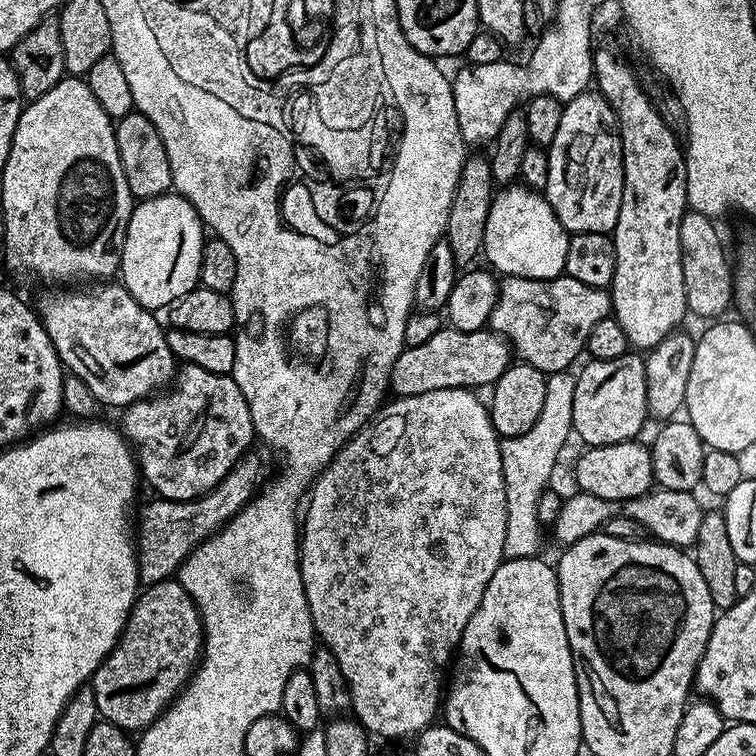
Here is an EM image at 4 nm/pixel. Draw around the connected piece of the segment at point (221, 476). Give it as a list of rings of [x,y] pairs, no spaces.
[[[181,363],[171,385],[155,394],[149,394],[143,400],[136,400],[123,409],[124,424],[122,423],[122,431],[124,439],[128,441],[137,461],[139,471],[142,473],[143,479],[148,480],[148,484],[153,488],[157,497],[166,500],[197,500],[199,496],[206,495],[211,488],[218,486],[226,478],[226,474],[236,467],[236,463],[240,461],[240,457],[249,451],[248,446],[252,440],[254,442],[254,433],[252,431],[252,419],[250,418],[250,406],[246,406],[246,398],[242,398],[242,390],[238,390],[238,386],[233,382],[231,375],[223,376],[222,374],[214,374],[210,370],[202,370],[202,366],[194,366],[193,364]]]

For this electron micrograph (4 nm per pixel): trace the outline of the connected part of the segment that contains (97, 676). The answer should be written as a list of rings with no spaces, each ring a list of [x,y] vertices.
[[[179,579],[163,580],[149,584],[137,595],[136,605],[128,616],[120,640],[112,652],[92,675],[90,687],[94,690],[94,702],[98,702],[100,716],[129,734],[148,728],[164,713],[165,708],[180,695],[180,689],[192,678],[202,656],[202,625],[200,611],[186,594]]]

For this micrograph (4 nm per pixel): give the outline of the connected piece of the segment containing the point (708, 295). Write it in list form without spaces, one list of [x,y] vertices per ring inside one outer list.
[[[687,211],[680,227],[680,253],[682,254],[682,282],[686,286],[688,312],[696,316],[720,318],[727,308],[733,307],[732,281],[734,268],[730,256],[724,253],[724,244],[720,241],[717,221],[701,212]]]

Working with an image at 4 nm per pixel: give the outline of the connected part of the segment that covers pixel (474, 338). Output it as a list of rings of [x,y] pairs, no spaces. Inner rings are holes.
[[[441,326],[438,334],[418,346],[407,346],[399,354],[390,370],[388,386],[393,397],[430,394],[430,390],[480,387],[495,384],[513,363],[514,353],[507,340],[491,330],[467,332],[451,326]]]

